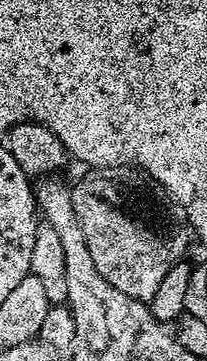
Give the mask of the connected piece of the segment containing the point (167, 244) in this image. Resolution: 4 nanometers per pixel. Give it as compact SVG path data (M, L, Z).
M95 166L85 172L78 183L70 186L70 195L76 220L88 244L88 256L96 272L112 288L130 298L148 300L186 250L185 240L178 235L175 211L165 201L161 202L162 187L137 168Z

